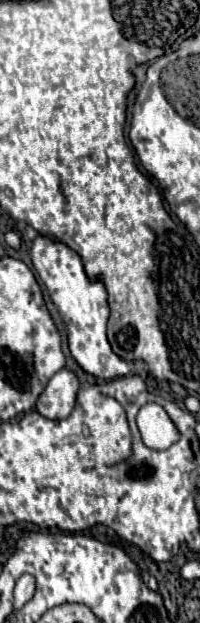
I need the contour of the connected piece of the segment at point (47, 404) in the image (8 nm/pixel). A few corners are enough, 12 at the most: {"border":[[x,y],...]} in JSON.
{"border":[[60,369],[46,385],[36,411],[46,419],[72,413],[80,381]]}

